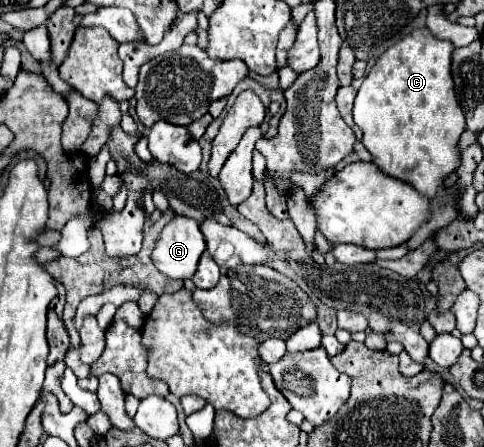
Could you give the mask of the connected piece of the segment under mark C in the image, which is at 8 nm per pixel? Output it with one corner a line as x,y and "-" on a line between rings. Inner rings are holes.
417,28
377,58
361,84
353,106
353,120
363,132
363,146
369,150
373,164
387,176
411,184
429,200
443,188
443,180
461,164
459,138
465,132
465,114
453,90
451,52
451,42
435,38
429,28

